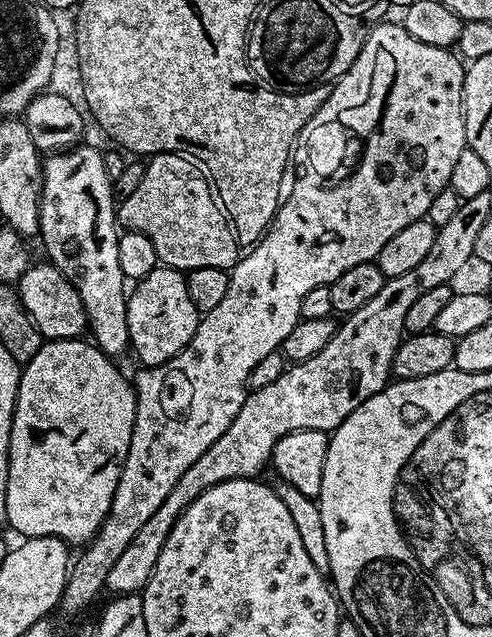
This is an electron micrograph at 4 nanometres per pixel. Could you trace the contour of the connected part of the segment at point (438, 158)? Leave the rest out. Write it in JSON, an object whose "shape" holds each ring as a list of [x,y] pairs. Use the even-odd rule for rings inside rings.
{"shape":[[[381,22],[378,26],[374,25],[370,29],[355,64],[351,64],[347,73],[337,79],[335,85],[330,89],[329,99],[319,108],[319,112],[315,112],[315,116],[311,116],[309,123],[298,134],[295,147],[297,179],[294,180],[290,190],[288,187],[281,205],[277,207],[277,214],[261,241],[246,253],[249,254],[246,258],[244,255],[233,267],[229,275],[227,296],[223,296],[223,300],[219,300],[219,304],[215,304],[215,308],[211,308],[211,312],[203,315],[197,323],[195,336],[191,336],[191,340],[171,360],[158,366],[138,369],[137,382],[135,378],[137,392],[135,428],[131,432],[127,460],[121,469],[119,484],[115,488],[115,496],[111,500],[111,508],[107,512],[103,524],[82,549],[86,550],[78,558],[76,555],[75,561],[72,563],[69,579],[65,581],[63,596],[59,603],[62,611],[65,609],[69,614],[77,614],[80,610],[87,609],[96,600],[97,593],[105,590],[107,572],[111,572],[115,560],[119,560],[120,554],[127,549],[127,544],[131,544],[135,532],[139,532],[139,528],[143,528],[144,522],[157,511],[163,504],[163,500],[167,500],[167,492],[171,492],[171,488],[175,488],[179,476],[183,476],[183,472],[187,468],[191,468],[191,464],[195,464],[195,460],[199,460],[199,456],[203,456],[203,452],[207,452],[207,448],[211,448],[211,444],[215,444],[215,440],[219,440],[219,436],[223,436],[223,432],[227,432],[231,420],[235,420],[239,408],[245,403],[247,383],[255,364],[259,364],[259,360],[263,360],[266,356],[278,353],[283,340],[287,340],[287,336],[291,336],[291,328],[295,328],[295,324],[301,321],[303,296],[307,296],[307,292],[311,292],[311,288],[329,287],[335,280],[335,276],[343,276],[343,272],[347,272],[347,268],[355,268],[355,264],[374,261],[378,252],[383,248],[383,244],[387,244],[387,240],[391,240],[391,236],[395,236],[395,232],[407,228],[407,224],[422,221],[428,215],[431,200],[435,200],[435,196],[439,196],[439,192],[443,192],[449,186],[451,171],[459,161],[459,152],[467,149],[465,140],[465,72],[466,67],[463,65],[462,59],[452,49],[423,44],[423,40],[415,40],[415,36],[411,36],[411,32],[407,32],[404,25],[397,23],[396,26],[393,22]]]}

